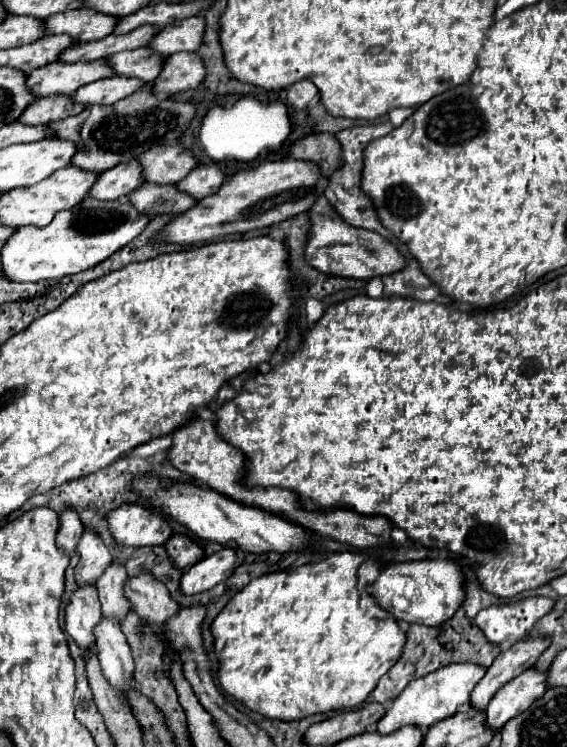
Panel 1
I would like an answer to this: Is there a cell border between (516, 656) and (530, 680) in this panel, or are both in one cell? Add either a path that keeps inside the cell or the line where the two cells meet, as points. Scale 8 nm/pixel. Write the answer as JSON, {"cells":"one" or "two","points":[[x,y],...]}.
{"cells":"two","points":[[485,712],[489,701],[501,690],[501,687],[504,687],[509,681],[518,677],[527,669],[532,668]]}

